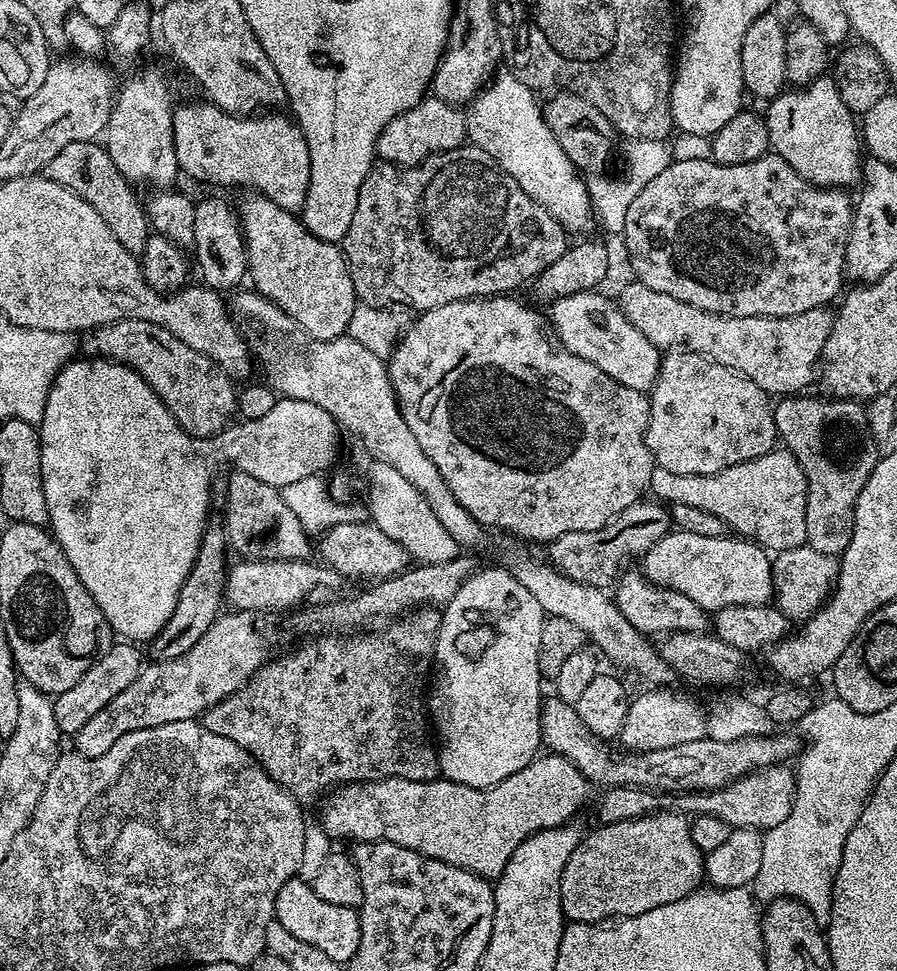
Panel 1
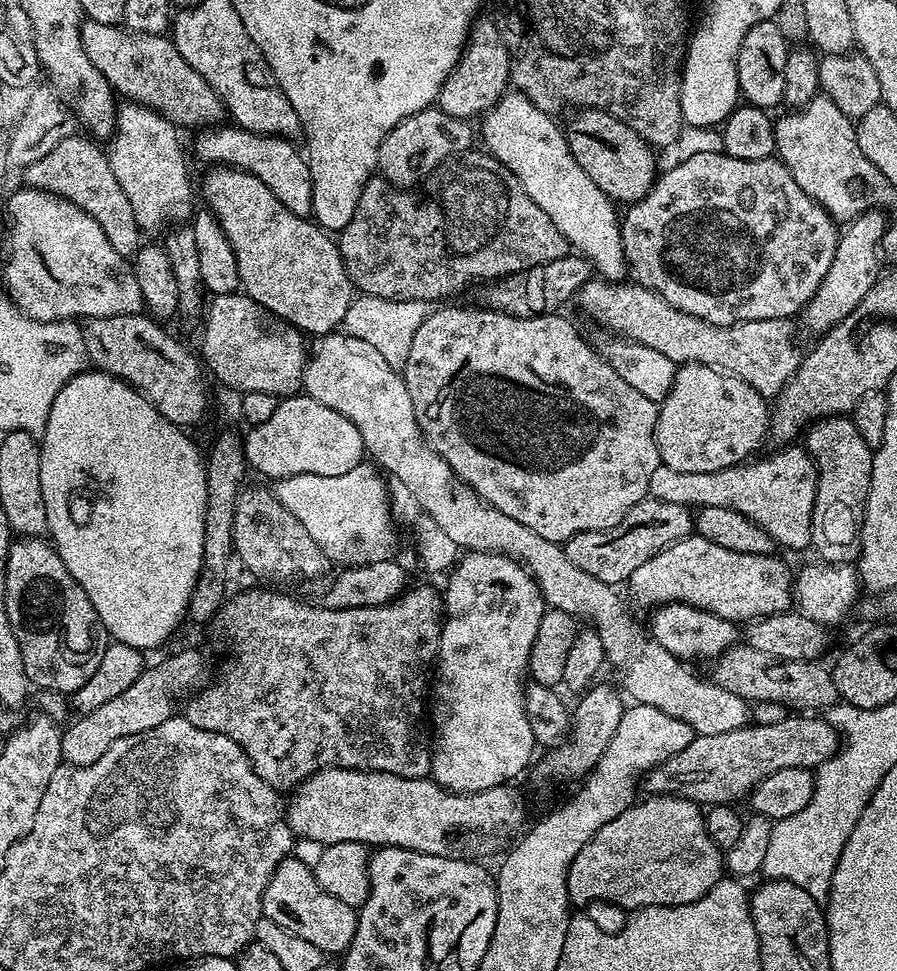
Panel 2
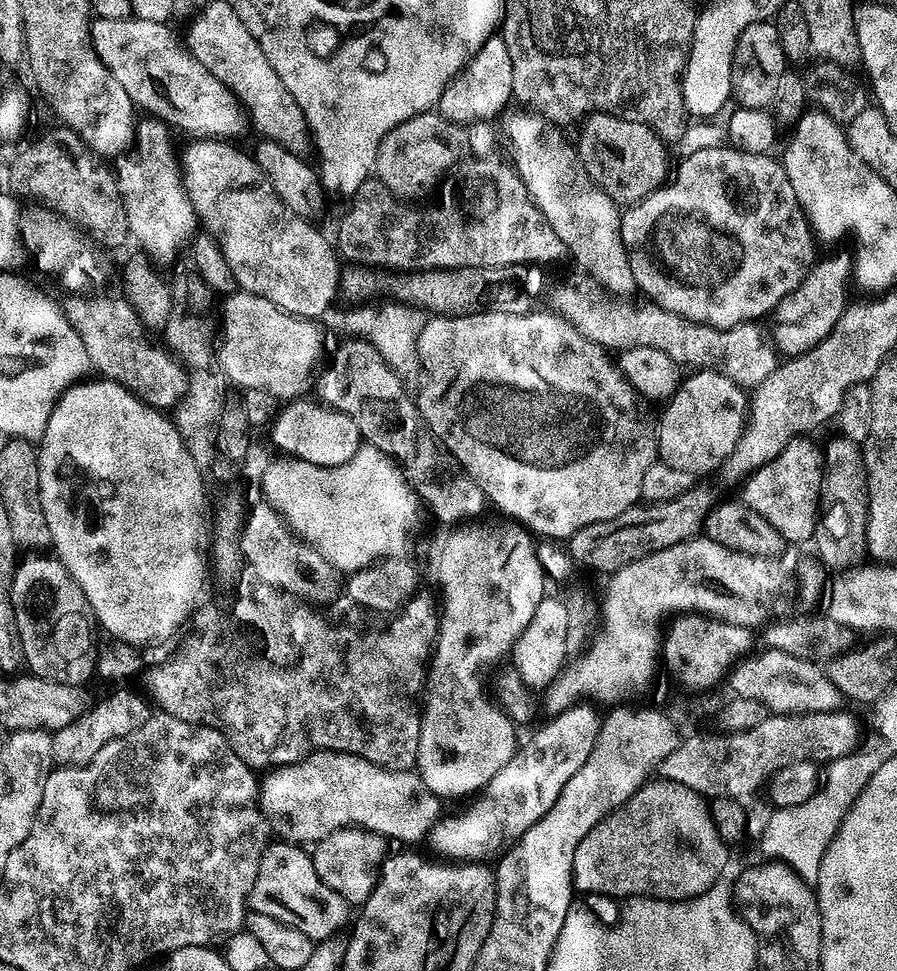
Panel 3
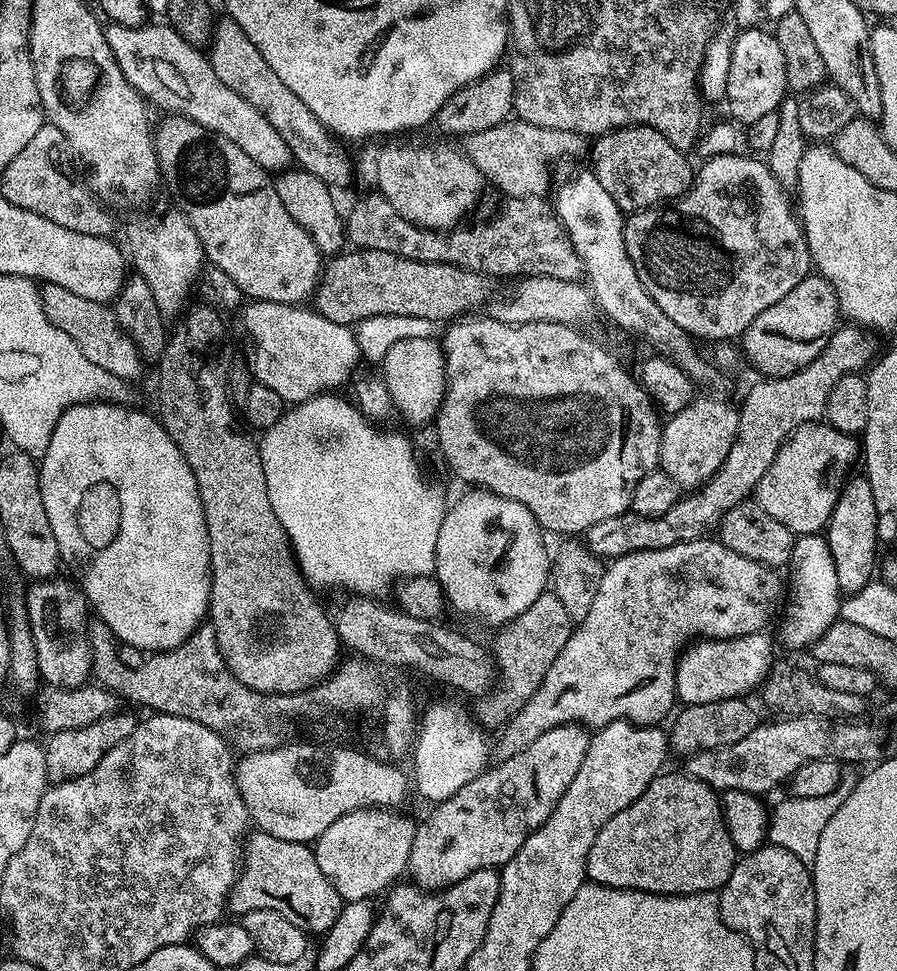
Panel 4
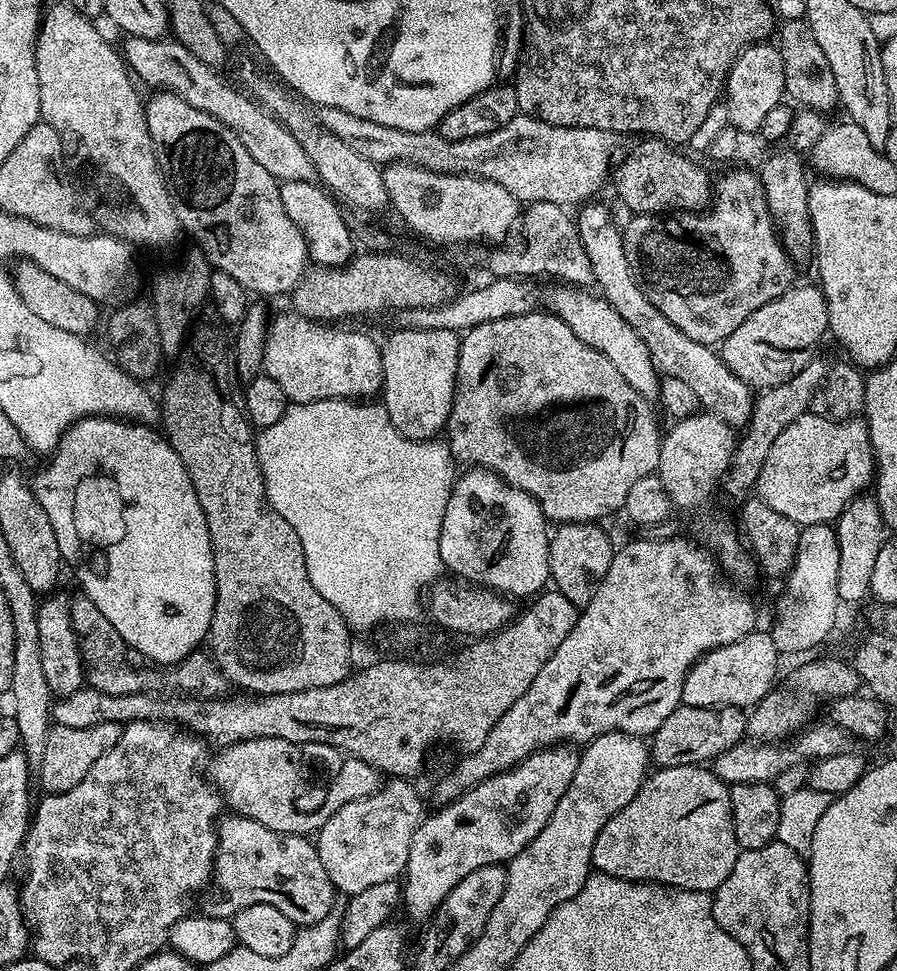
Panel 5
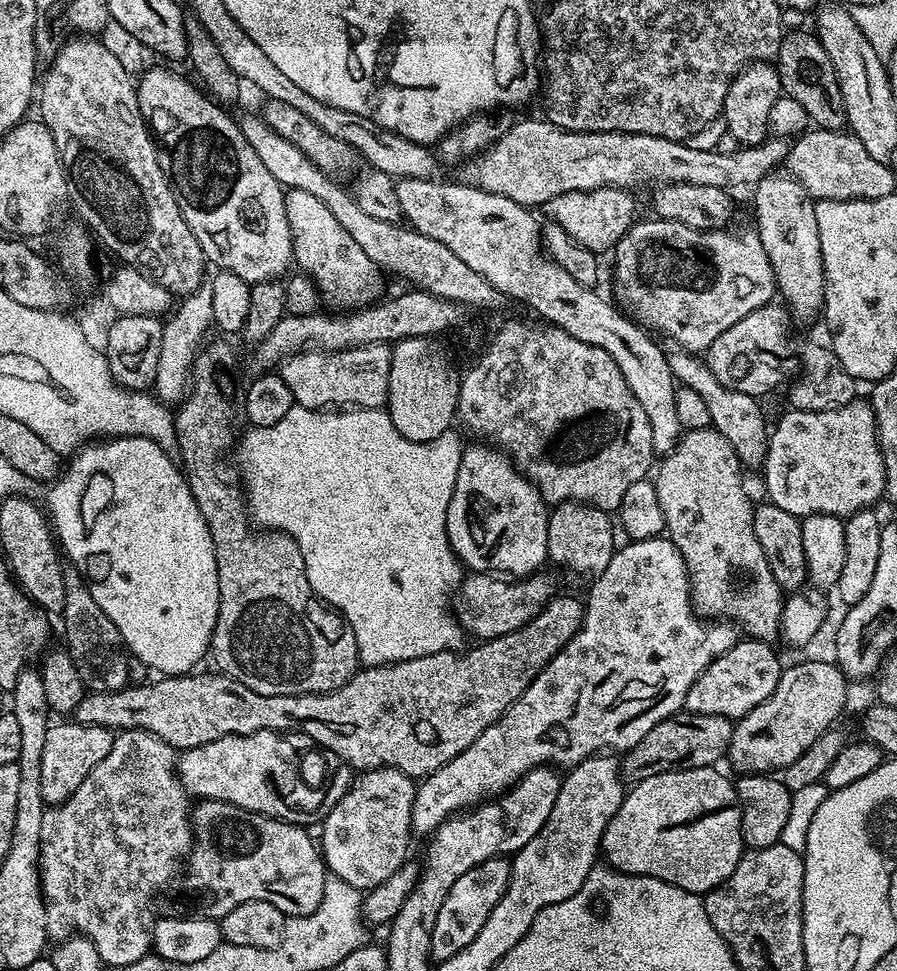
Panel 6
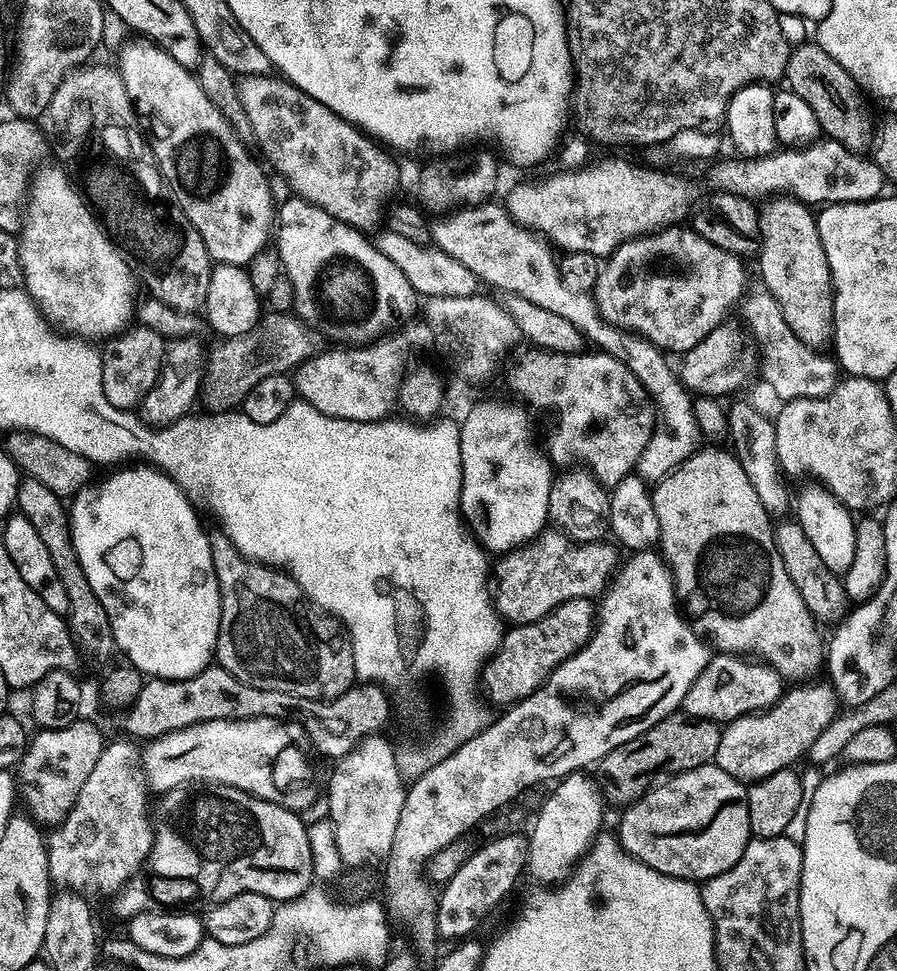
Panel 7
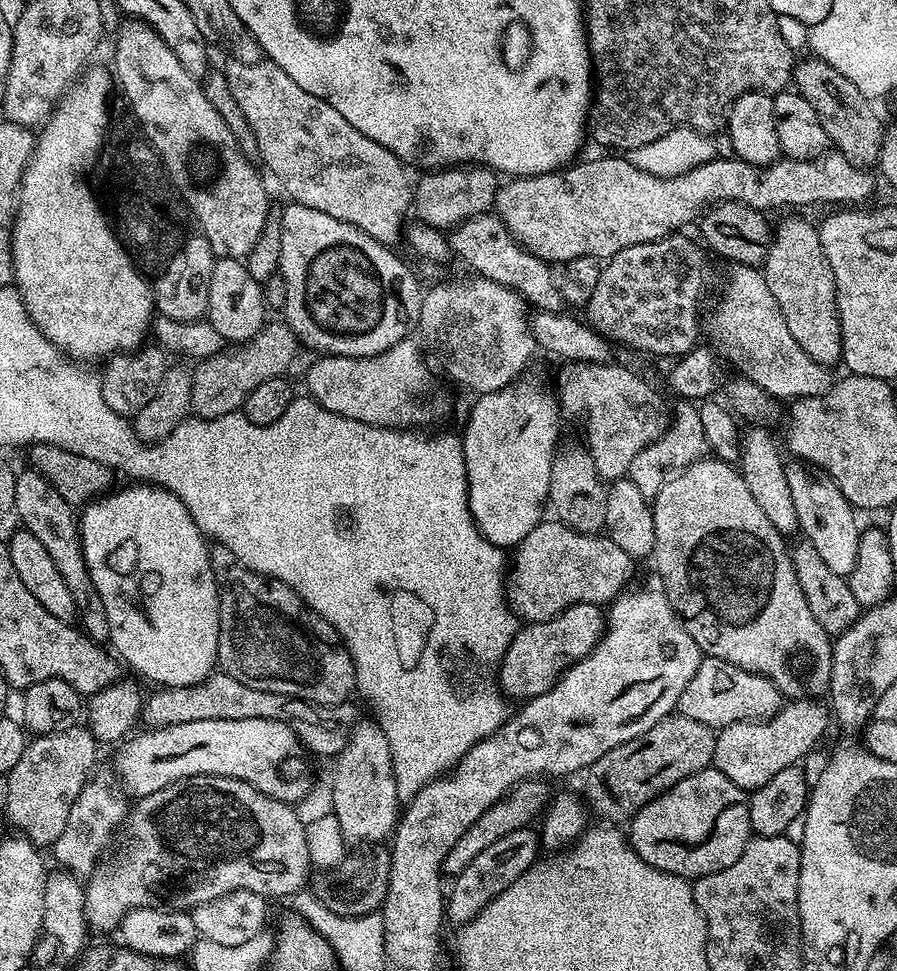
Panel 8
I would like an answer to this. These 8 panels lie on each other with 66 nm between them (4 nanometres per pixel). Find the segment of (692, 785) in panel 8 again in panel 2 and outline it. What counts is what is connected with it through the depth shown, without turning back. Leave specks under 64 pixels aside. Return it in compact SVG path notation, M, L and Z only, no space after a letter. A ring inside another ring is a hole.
M648 794L645 800L629 803L618 818L606 822L574 858L568 868L568 899L573 905L601 900L620 908L635 910L658 906L678 906L698 902L725 875L721 848L706 834L701 805L681 794Z

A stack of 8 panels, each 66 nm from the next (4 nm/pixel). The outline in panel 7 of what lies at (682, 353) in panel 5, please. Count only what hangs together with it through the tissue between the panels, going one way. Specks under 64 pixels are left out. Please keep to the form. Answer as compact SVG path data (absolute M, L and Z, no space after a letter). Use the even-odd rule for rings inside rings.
M740 400L733 408L727 409L728 413L728 436L732 445L731 451L736 461L746 470L746 478L750 478L750 486L758 494L758 502L762 502L764 509L769 514L789 511L788 488L784 485L785 477L782 475L780 460L776 456L776 426L771 419L768 420L752 404ZM781 476L781 477L780 477Z

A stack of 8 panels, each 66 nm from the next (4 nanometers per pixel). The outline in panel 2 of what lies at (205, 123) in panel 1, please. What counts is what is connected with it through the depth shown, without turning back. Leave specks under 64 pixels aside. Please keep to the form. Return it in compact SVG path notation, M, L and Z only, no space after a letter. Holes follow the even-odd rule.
M212 126L201 131L196 140L196 152L204 160L212 160L216 166L231 166L256 176L270 190L274 190L274 198L278 198L294 214L308 218L312 216L312 179L308 162L303 151L295 148L291 139L282 136L259 136L257 132L245 132L239 126L224 128Z

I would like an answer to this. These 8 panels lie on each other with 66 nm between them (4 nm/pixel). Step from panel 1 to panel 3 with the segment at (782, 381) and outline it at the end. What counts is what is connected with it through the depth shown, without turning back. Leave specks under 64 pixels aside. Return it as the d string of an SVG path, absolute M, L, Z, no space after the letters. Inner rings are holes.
M591 278L580 279L584 280L568 280L565 284L558 285L552 292L550 308L557 316L570 322L570 326L574 326L574 330L578 330L578 334L590 338L590 342L594 342L598 346L615 350L617 353L624 352L628 348L662 350L662 354L670 354L670 358L674 358L674 362L685 369L717 372L730 378L739 388L745 390L754 390L763 380L770 378L770 374L778 366L777 351L773 345L771 348L764 341L759 323L739 324L733 328L715 328L705 324L695 324L678 314L670 314L670 310L660 308L651 302L644 302L641 308L631 308L628 302L621 302L611 292L607 292L598 281Z

